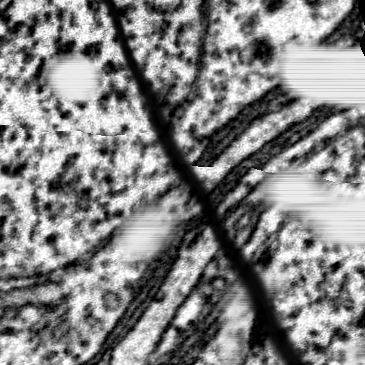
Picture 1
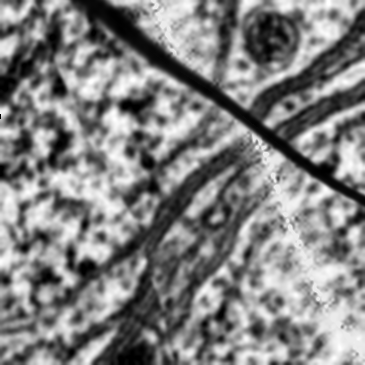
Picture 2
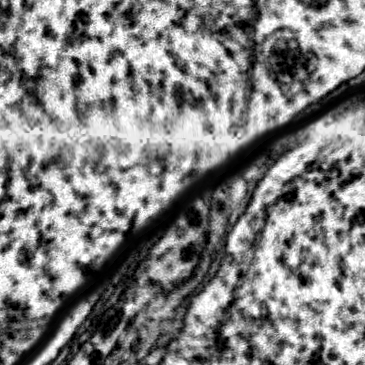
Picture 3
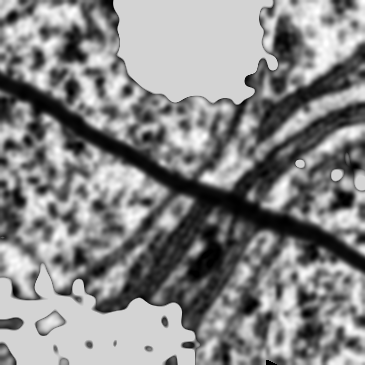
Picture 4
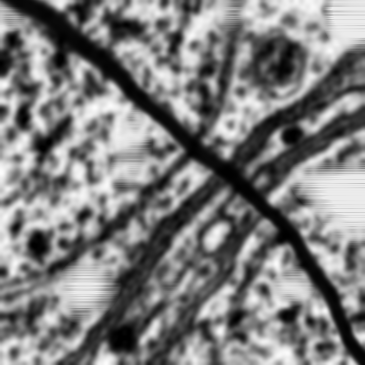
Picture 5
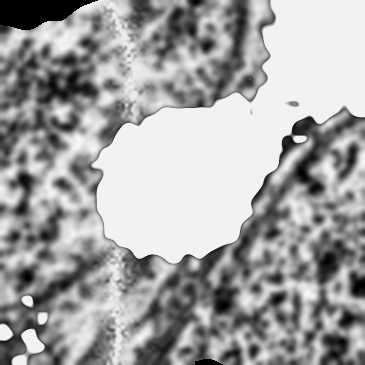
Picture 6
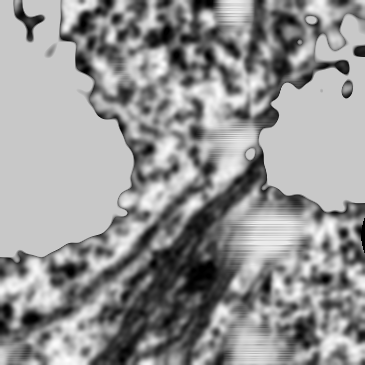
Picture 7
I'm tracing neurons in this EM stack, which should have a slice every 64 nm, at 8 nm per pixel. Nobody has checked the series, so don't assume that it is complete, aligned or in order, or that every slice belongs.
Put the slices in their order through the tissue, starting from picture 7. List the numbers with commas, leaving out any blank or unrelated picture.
7, 4, 3, 2, 5, 6, 1

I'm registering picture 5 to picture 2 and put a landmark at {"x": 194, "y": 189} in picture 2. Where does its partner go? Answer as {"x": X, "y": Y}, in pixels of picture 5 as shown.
{"x": 195, "y": 209}

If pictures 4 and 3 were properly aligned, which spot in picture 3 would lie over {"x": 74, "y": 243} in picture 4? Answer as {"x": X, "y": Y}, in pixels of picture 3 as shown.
{"x": 91, "y": 262}

